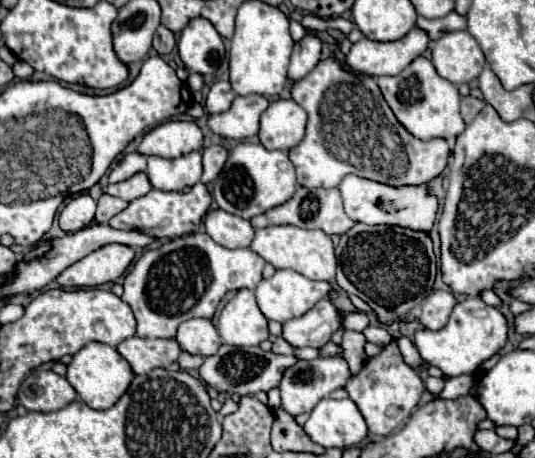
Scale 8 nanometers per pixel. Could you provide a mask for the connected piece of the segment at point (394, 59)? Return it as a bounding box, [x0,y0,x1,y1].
[346,26,428,76]

